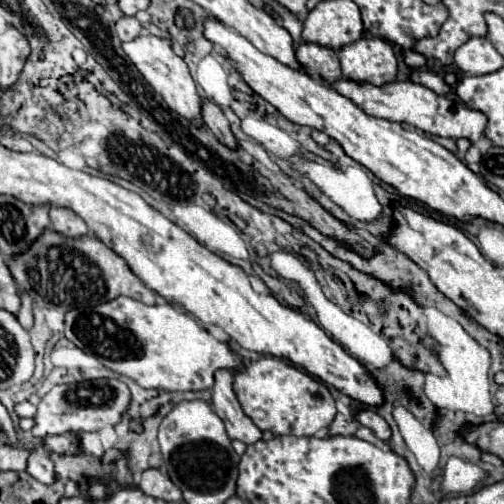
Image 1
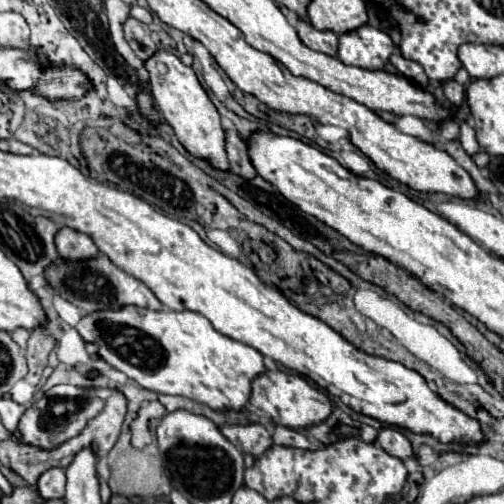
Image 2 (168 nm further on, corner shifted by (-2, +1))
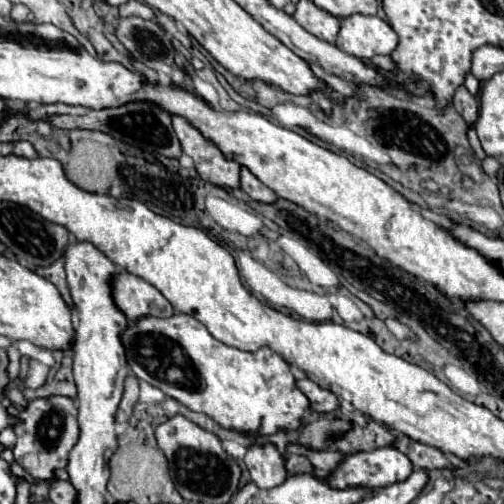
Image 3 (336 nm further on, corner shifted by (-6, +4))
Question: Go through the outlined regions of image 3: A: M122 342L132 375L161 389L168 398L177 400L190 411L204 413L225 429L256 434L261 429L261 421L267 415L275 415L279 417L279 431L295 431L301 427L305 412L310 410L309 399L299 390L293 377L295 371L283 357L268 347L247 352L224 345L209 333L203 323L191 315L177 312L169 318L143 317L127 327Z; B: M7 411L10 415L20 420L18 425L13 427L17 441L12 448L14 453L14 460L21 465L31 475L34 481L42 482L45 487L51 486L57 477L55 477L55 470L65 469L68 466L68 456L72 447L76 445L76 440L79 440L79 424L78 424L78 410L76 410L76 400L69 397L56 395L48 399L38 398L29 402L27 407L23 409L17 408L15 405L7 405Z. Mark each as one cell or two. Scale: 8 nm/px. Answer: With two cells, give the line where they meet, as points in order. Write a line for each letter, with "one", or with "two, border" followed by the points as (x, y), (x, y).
A: one
B: one

